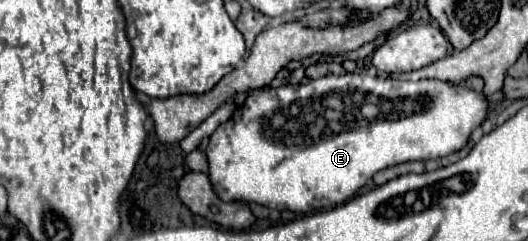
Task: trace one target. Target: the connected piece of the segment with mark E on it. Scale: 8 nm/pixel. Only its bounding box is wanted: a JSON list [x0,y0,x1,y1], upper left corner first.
[206,73,490,213]

